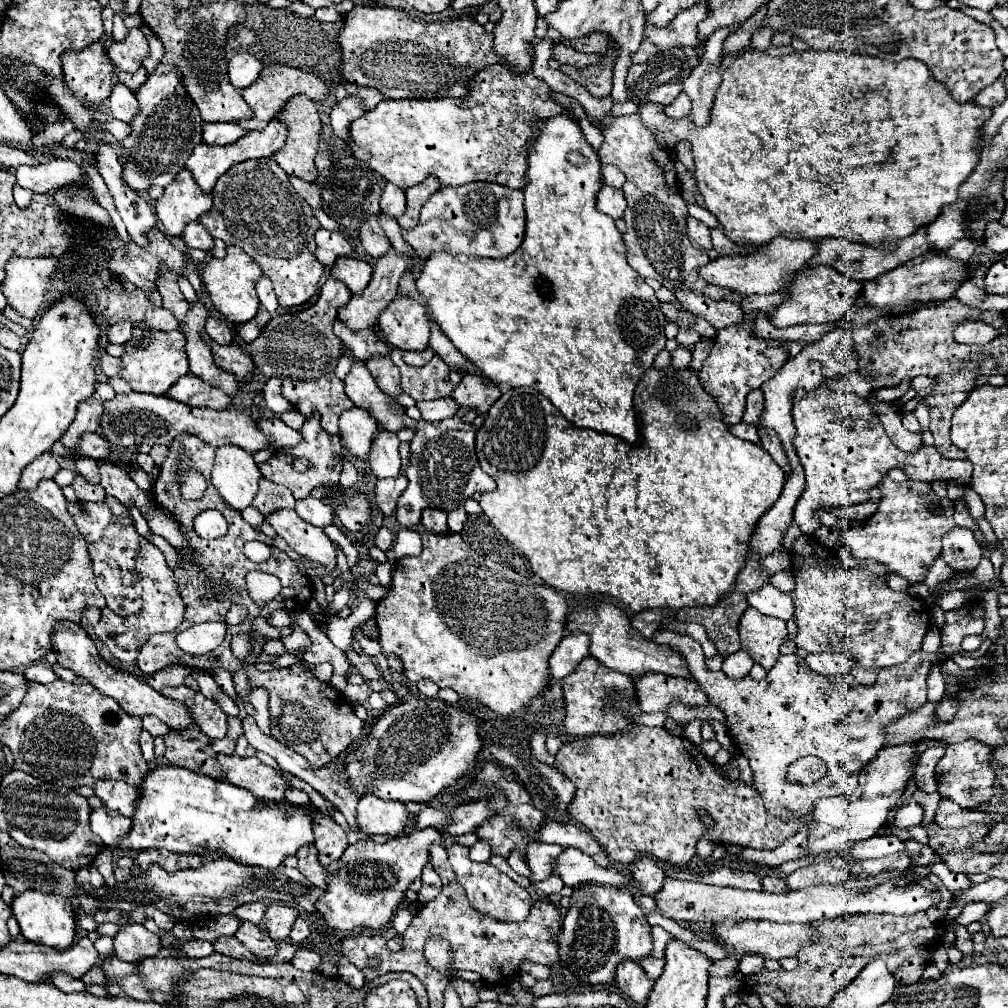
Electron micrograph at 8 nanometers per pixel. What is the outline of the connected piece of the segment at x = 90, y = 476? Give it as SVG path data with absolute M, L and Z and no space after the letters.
M76 458L74 464L76 464L76 470L80 472L80 476L84 476L88 482L94 482L94 484L100 482L98 460L92 460L92 458Z

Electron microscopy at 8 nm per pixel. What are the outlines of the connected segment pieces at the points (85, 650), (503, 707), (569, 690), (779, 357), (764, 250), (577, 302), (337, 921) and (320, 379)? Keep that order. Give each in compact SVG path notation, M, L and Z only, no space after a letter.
M58 622L54 626L54 636L52 636L52 648L56 650L58 654L58 664L64 666L64 668L70 668L76 676L88 680L92 686L96 686L102 694L114 698L120 708L126 712L126 714L132 714L132 716L146 716L146 714L152 714L156 718L160 718L164 724L168 724L172 730L184 730L184 728L190 728L194 726L194 718L190 714L190 710L186 708L186 704L180 704L172 698L166 698L162 696L160 692L156 692L148 682L128 674L128 672L122 672L122 670L116 670L112 668L110 664L106 664L92 638L86 634L86 630L80 626L80 624L74 624L74 622Z
M422 532L422 552L418 556L404 556L404 558L400 558L396 562L396 568L394 568L388 592L386 592L386 596L376 606L376 622L378 622L378 630L380 630L378 642L382 646L382 652L398 656L402 660L402 664L404 664L404 674L412 682L428 678L434 684L438 684L440 688L444 688L444 686L454 688L462 698L474 698L474 700L478 700L480 704L488 706L496 714L502 714L502 716L504 714L512 714L518 708L524 708L542 690L542 686L546 688L548 678L550 678L548 660L550 660L554 648L558 646L558 642L566 636L566 618L570 614L568 602L566 602L566 598L564 598L562 592L558 592L556 588L546 586L546 584L530 584L528 580L530 578L524 576L524 574L520 574L518 570L514 570L514 568L510 568L506 564L494 562L494 560L486 558L484 554L472 550L462 540L460 534Z
M586 656L578 668L562 680L564 700L566 700L566 732L572 736L608 736L622 732L632 724L634 716L640 716L640 704L634 680L626 674L614 672L600 664L594 656Z
M746 320L738 326L718 330L714 348L710 350L710 356L704 360L700 368L702 384L712 396L718 398L720 408L724 412L724 420L728 424L738 424L742 420L746 394L754 388L760 388L766 380L770 380L770 376L774 376L774 372L778 372L778 368L784 366L784 362L788 360L788 354L782 342L754 338L750 334L750 328L752 324L750 320Z
M784 236L774 238L770 244L756 248L748 256L720 256L702 268L702 278L708 284L730 288L738 294L770 294L788 286L792 276L802 270L808 260L818 252L814 240L790 240Z
M566 108L562 114L538 120L538 136L530 140L526 146L528 150L528 170L526 170L526 186L524 192L524 210L526 210L526 238L520 244L520 248L506 256L506 258L470 258L466 254L446 254L446 252L434 252L426 258L422 276L416 280L416 288L420 298L426 302L426 308L430 312L430 320L434 320L442 334L456 346L456 350L462 352L486 378L490 378L496 384L510 384L510 386L530 386L538 392L542 392L562 414L566 420L574 422L574 426L580 428L592 428L598 432L614 434L626 442L636 442L638 430L632 410L632 396L638 380L642 378L644 370L654 364L656 354L664 348L666 336L664 336L664 324L666 316L660 308L660 300L656 298L654 290L646 284L646 280L628 264L628 250L622 238L622 232L616 228L614 218L602 214L596 210L596 196L602 188L602 162L598 158L598 152L586 142L584 132L580 124L572 118L572 108Z
M416 828L414 832L392 838L384 844L376 844L368 838L348 846L342 860L330 864L326 894L316 902L326 924L334 930L346 932L360 932L366 928L378 930L386 926L404 900L404 892L422 876L422 870L430 860L430 844L442 846L444 834L436 828Z
M328 278L312 306L298 312L276 314L262 328L254 342L240 342L242 352L252 358L256 374L264 380L270 380L272 376L282 380L282 396L292 404L292 408L298 410L305 419L310 418L314 410L318 410L322 428L332 436L340 436L340 414L354 408L354 402L344 392L344 382L334 374L344 344L338 340L338 336L334 336L332 324L338 318L338 310L348 302L350 290L342 282Z

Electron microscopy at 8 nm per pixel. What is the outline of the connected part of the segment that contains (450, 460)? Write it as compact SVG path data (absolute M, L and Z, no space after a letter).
M452 416L440 422L416 420L416 434L410 444L410 466L406 470L408 488L398 500L396 518L402 526L412 528L420 522L422 508L438 508L438 510L454 510L464 506L464 502L474 492L494 490L496 482L482 472L476 450L474 450L474 434L476 428L472 422L466 422L460 416Z

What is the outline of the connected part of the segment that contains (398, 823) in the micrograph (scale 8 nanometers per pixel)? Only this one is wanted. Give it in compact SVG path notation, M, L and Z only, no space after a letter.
M362 796L356 814L358 826L366 834L392 834L398 836L406 828L412 830L418 824L418 814L412 822L408 822L408 808L406 804L378 800L378 796Z

